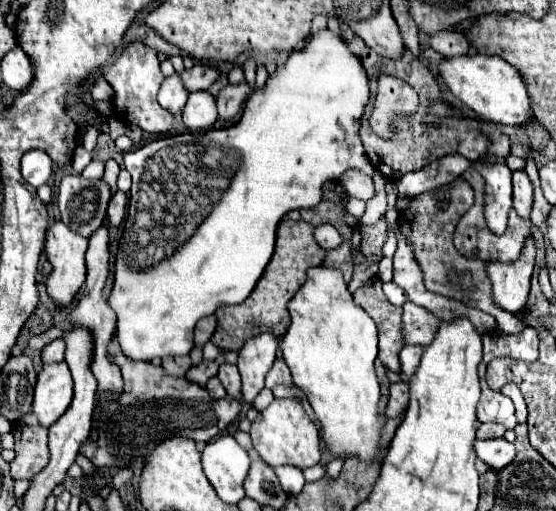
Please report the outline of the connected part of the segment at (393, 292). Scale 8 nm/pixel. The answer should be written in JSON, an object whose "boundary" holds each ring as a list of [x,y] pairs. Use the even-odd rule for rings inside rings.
{"boundary":[[[384,283],[384,293],[386,293],[386,297],[394,303],[394,305],[404,305],[406,301],[408,301],[408,297],[404,295],[404,291],[400,291],[398,287],[396,287],[396,283]]]}

